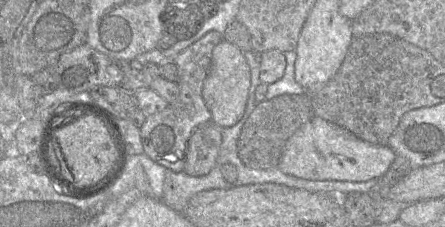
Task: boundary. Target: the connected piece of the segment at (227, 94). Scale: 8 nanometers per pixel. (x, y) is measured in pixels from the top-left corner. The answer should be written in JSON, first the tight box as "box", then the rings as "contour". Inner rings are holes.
{"box":[202,39,251,128],"contour":[[[223,39],[213,48],[210,70],[202,90],[204,102],[212,115],[211,120],[222,128],[235,125],[246,110],[250,86],[251,72],[244,52]]]}

